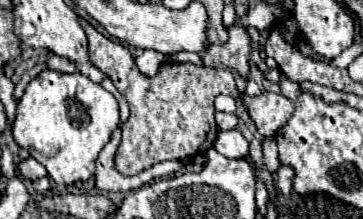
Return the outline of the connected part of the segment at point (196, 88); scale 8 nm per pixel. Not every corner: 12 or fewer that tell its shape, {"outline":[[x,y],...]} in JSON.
{"outline":[[83,17],[89,57],[127,99],[121,175],[191,159],[217,137],[229,69],[165,63],[139,73]]}

